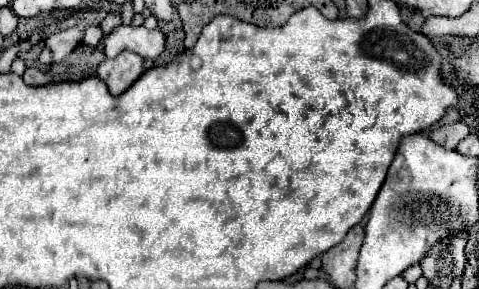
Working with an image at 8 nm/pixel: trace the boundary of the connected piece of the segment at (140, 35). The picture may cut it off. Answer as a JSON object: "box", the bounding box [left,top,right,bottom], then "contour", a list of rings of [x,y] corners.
{"box":[104,25,166,59],"contour":[[[120,25],[112,33],[104,35],[104,53],[106,57],[116,57],[122,49],[134,51],[144,59],[156,59],[166,47],[166,35],[160,27],[146,29],[146,27],[124,27]]]}

